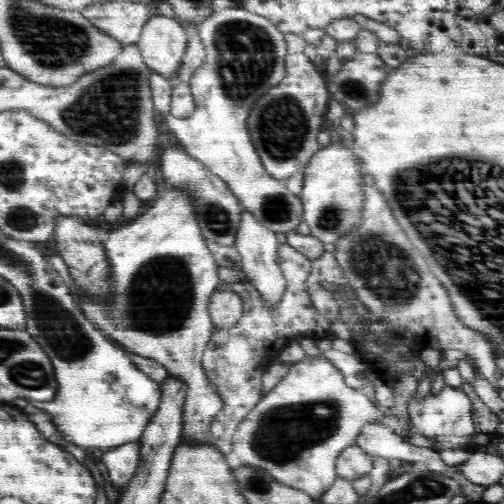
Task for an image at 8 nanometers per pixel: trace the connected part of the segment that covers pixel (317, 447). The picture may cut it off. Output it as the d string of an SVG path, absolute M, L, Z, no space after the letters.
M322 352L318 356L306 355L305 358L289 365L288 372L272 392L261 398L246 416L234 434L232 452L225 456L225 463L232 469L240 463L264 467L278 481L305 492L312 500L320 500L339 477L335 469L338 455L345 446L355 442L360 427L364 424L381 423L394 434L406 438L410 444L431 448L431 444L421 434L412 430L408 420L390 414L388 409L381 406L376 407L376 403L371 402L366 394L348 386L346 375L340 371L340 367L334 365L332 359Z

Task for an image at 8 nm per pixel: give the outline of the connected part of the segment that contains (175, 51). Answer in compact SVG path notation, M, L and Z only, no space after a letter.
M154 16L144 25L136 44L146 66L173 84L180 75L191 35L176 19Z

